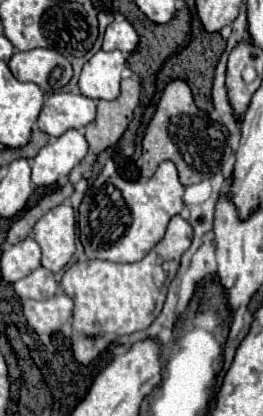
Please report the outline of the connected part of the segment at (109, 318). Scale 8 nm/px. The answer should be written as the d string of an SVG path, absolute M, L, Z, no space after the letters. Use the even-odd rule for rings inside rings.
M181 216L169 220L167 232L161 242L139 262L115 264L109 260L75 262L61 278L61 290L75 302L71 348L75 360L89 364L101 350L113 344L123 334L133 334L147 328L161 312L169 282L177 274L181 254L191 246L193 228Z

